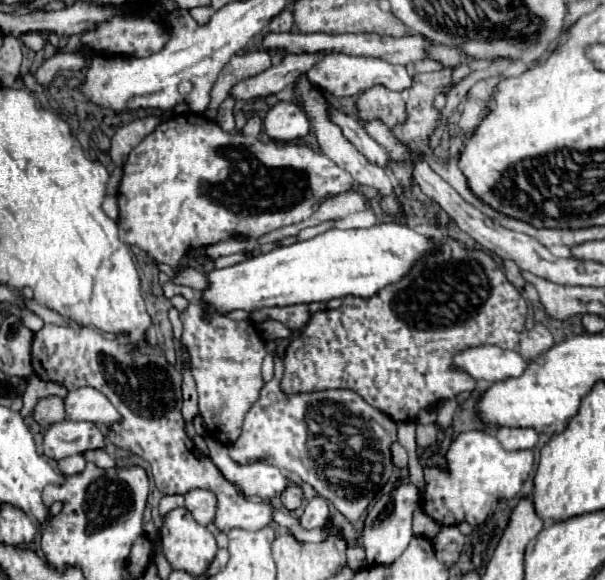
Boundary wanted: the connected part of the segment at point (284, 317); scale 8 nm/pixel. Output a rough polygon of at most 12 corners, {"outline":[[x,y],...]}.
{"outline":[[306,304],[276,306],[252,312],[254,322],[280,320],[290,330],[302,330],[310,320]]}

